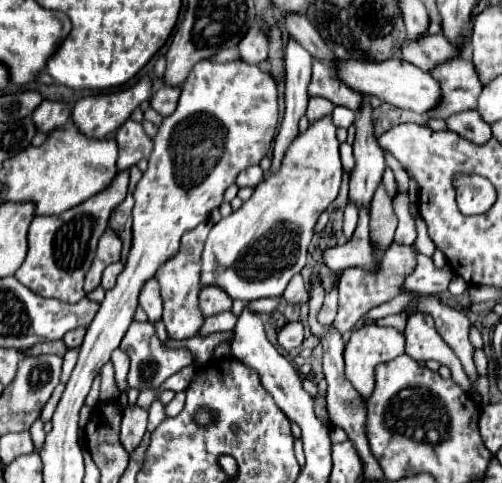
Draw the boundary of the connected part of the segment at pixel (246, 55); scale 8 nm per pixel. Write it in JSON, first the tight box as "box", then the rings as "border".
{"box":[238,26,268,64],"border":[[[258,26],[248,30],[246,38],[242,38],[238,48],[240,48],[242,60],[248,64],[260,64],[268,58],[268,38]]]}

